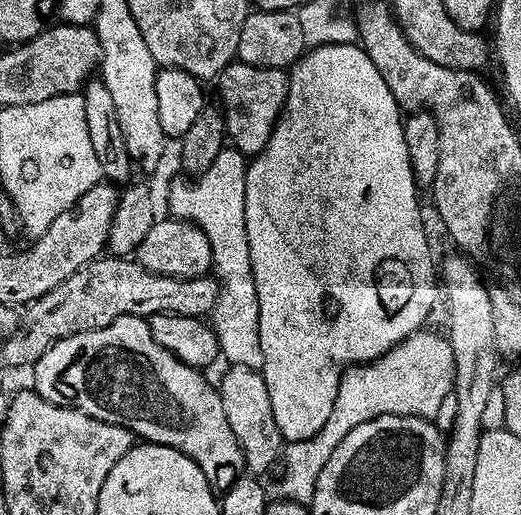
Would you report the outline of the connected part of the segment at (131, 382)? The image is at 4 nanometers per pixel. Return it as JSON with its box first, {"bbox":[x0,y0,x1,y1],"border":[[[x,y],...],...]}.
{"bbox":[32,317,246,493],"border":[[[120,317],[120,321],[108,325],[108,329],[68,337],[44,353],[44,357],[34,364],[32,374],[33,390],[44,397],[44,401],[57,407],[72,407],[96,421],[128,429],[139,440],[184,453],[196,461],[196,465],[200,465],[215,492],[227,493],[232,490],[246,471],[246,458],[242,446],[236,441],[236,435],[232,433],[232,425],[228,425],[219,388],[215,384],[213,387],[199,368],[184,365],[184,361],[156,345],[150,324],[145,319]]]}

